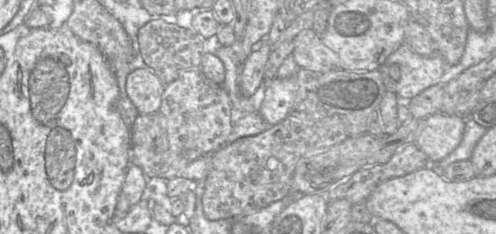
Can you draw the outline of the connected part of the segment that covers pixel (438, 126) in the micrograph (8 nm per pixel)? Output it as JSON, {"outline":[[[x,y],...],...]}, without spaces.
{"outline":[[[442,113],[419,120],[415,145],[428,156],[431,163],[438,163],[460,144],[465,120],[463,117]]]}

